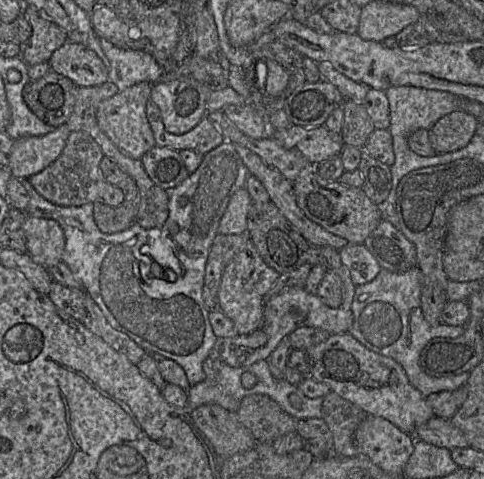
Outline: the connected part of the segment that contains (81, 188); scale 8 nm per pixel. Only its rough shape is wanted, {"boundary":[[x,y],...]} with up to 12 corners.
{"boundary":[[71,132],[61,154],[28,181],[58,206],[119,206],[100,146]]}

